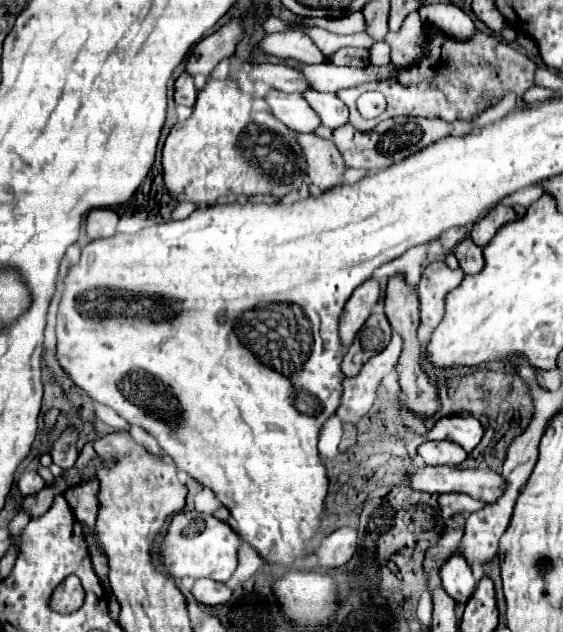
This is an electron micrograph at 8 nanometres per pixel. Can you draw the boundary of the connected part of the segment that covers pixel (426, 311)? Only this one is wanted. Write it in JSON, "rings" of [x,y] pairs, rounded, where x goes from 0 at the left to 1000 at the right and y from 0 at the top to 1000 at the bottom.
{"rings":[[[769,413],[755,422],[741,451],[748,476],[748,511],[776,511],[787,505],[794,460],[815,454],[822,445],[822,426],[798,426],[790,413]]]}

